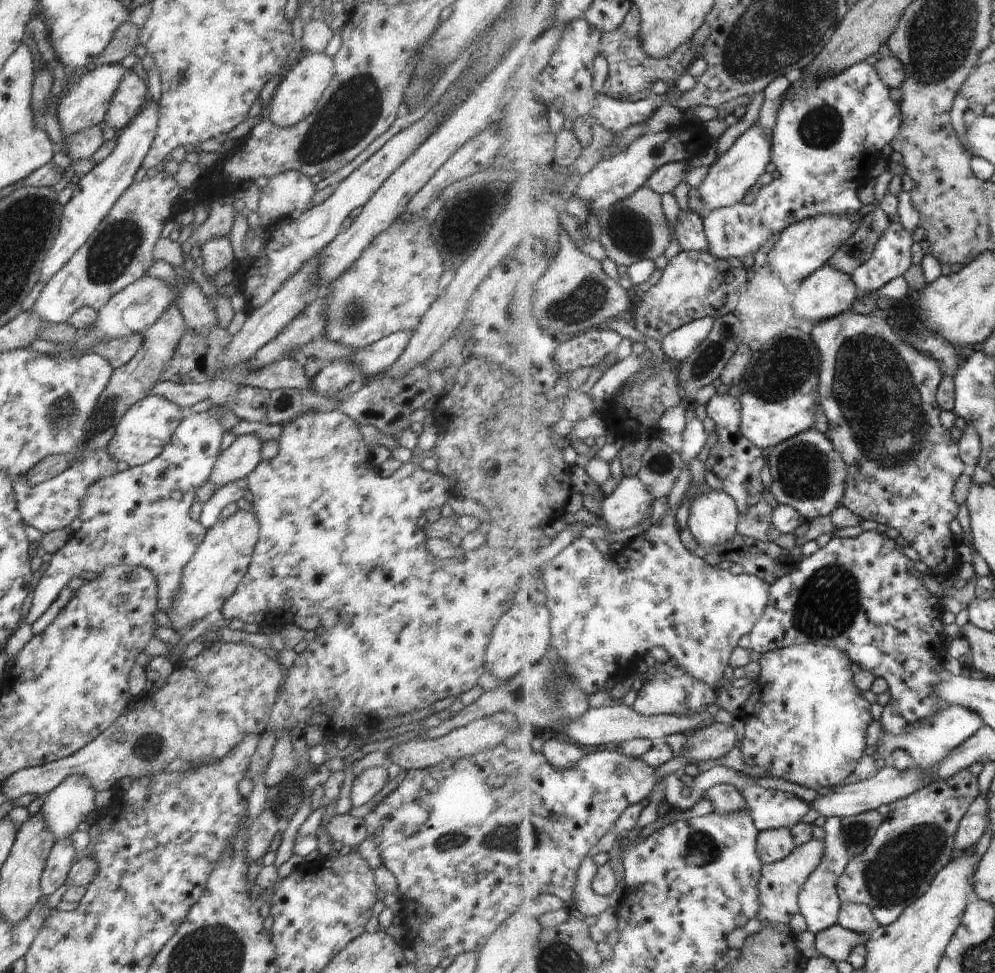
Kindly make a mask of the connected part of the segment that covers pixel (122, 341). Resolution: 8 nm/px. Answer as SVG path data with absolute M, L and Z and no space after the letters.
M135 333L116 340L98 342L98 346L92 346L92 351L108 360L112 368L116 369L126 365L136 355L142 342L142 333Z

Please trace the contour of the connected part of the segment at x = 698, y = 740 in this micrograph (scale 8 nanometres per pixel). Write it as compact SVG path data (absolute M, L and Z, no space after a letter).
M715 722L690 736L680 756L690 759L689 764L695 764L693 761L724 758L736 748L742 735L743 729L739 722L732 725Z

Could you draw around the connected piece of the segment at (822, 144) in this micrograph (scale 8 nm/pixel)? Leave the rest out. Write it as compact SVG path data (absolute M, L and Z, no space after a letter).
M860 62L832 78L803 74L792 84L779 115L772 150L781 177L759 191L754 205L740 202L705 216L710 252L717 258L734 257L743 262L748 256L755 257L774 234L782 235L797 222L824 214L860 214L864 210L860 188L875 179L874 168L885 158L884 146L891 145L902 130L902 108L870 62Z

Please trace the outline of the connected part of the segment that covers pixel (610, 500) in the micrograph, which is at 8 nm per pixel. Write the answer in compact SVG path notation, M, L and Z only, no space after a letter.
M626 477L624 482L604 500L600 516L610 531L636 528L653 515L654 496L650 488L636 477Z

